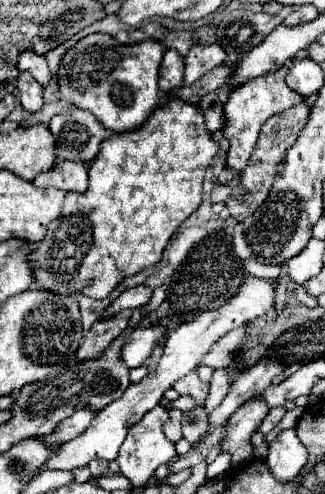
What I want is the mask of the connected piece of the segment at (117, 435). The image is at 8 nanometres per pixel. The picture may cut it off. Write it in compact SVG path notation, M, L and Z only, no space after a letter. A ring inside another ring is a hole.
M245 276L239 294L229 304L225 304L221 310L205 312L205 314L197 316L195 320L173 330L165 342L165 350L163 350L163 356L161 356L157 368L153 372L149 372L141 382L131 384L119 400L105 406L93 418L93 422L87 426L87 430L83 434L61 444L59 450L41 466L41 472L43 470L75 470L79 466L87 466L95 458L103 458L109 462L115 460L117 452L127 436L127 430L159 404L159 400L163 398L163 392L167 388L171 388L179 378L183 378L191 370L195 370L199 366L201 358L207 354L209 346L213 342L217 342L221 336L225 336L229 330L235 330L235 328L247 324L249 320L265 316L273 308L273 298L275 298L275 292L273 292L273 286L269 280L257 278L257 276Z

